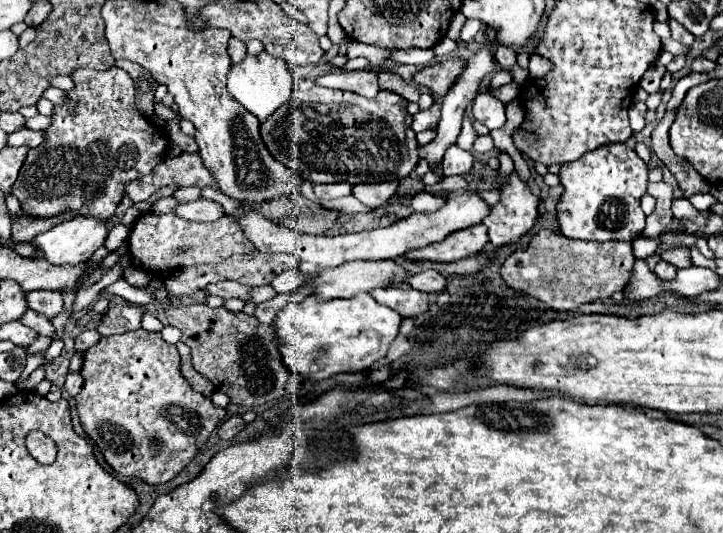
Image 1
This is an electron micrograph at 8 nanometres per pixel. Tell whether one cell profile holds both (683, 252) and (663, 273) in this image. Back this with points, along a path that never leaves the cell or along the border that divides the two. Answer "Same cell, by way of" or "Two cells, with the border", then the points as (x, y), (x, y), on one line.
Two cells, with the border (662, 260), (666, 261), (667, 263), (671, 263), (671, 265), (675, 265), (675, 267), (678, 267), (678, 269)

